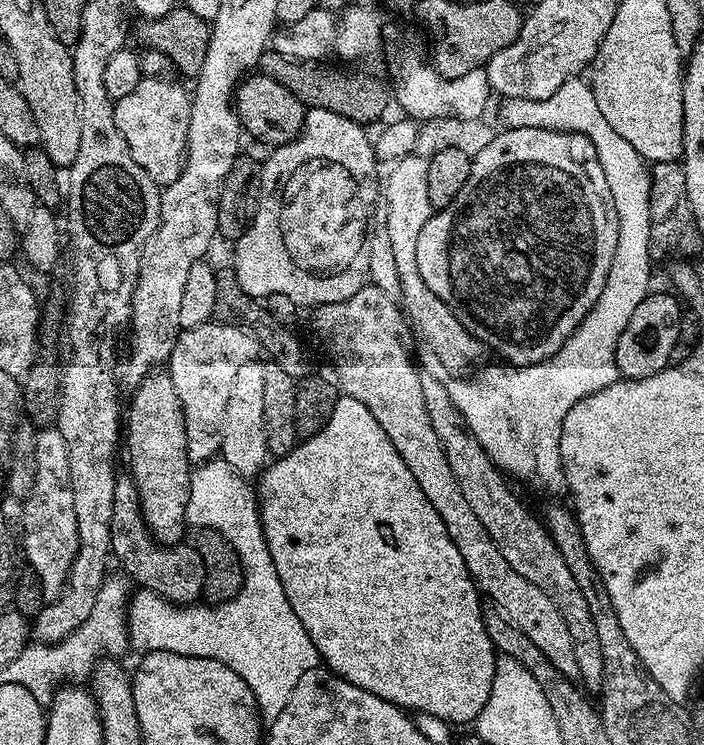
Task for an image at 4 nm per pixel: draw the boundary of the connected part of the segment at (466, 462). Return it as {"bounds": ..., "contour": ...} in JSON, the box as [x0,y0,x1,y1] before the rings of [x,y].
{"bounds":[422,375,604,693],"contour":[[[425,375],[422,390],[430,426],[434,426],[438,442],[442,442],[446,462],[450,462],[450,470],[454,470],[454,478],[458,478],[458,488],[465,495],[466,502],[470,502],[478,522],[486,526],[486,534],[494,538],[494,546],[502,550],[502,558],[506,558],[506,562],[510,562],[510,566],[514,566],[514,570],[518,570],[526,582],[538,586],[538,590],[542,590],[542,594],[546,594],[546,598],[558,606],[558,614],[562,614],[566,627],[570,629],[570,642],[574,642],[574,662],[578,662],[579,683],[589,693],[599,693],[604,687],[602,642],[598,642],[598,633],[594,630],[590,605],[586,603],[582,590],[578,590],[578,582],[574,580],[574,574],[570,574],[570,566],[566,566],[562,554],[558,554],[554,538],[537,517],[536,520],[532,517],[531,510],[508,489],[509,481],[505,473],[493,464],[492,457],[486,454],[479,440],[470,434],[450,394],[446,394],[446,386],[442,386],[442,382],[434,377]]]}

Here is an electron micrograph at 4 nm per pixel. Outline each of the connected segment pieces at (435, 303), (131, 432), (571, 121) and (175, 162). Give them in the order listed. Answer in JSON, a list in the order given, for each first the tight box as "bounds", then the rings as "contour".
[{"bounds":[382,155,486,378],"contour":[[[409,155],[397,160],[387,170],[388,177],[382,180],[382,204],[388,209],[383,209],[382,218],[390,230],[390,251],[394,253],[394,266],[398,269],[398,282],[400,283],[400,296],[406,316],[418,331],[424,335],[427,351],[433,352],[446,366],[451,376],[467,378],[476,375],[486,363],[486,349],[484,343],[422,282],[422,274],[418,274],[418,234],[422,234],[422,226],[432,217],[433,208],[430,206],[430,194],[426,191],[426,170],[428,169],[428,157]]]},{"bounds":[126,370,194,546],"contour":[[[156,370],[135,385],[132,405],[126,408],[126,444],[132,481],[136,484],[140,509],[152,537],[159,544],[175,546],[185,539],[186,506],[194,471],[188,459],[186,422],[174,382],[167,371]]]},{"bounds":[500,77,652,256],"contour":[[[573,77],[571,80],[563,83],[550,96],[550,98],[532,100],[532,99],[510,99],[504,100],[500,110],[502,124],[509,128],[518,129],[554,129],[556,132],[574,132],[580,133],[589,138],[598,155],[598,162],[602,165],[602,172],[606,177],[606,184],[611,190],[611,200],[616,207],[618,214],[618,250],[614,250],[614,256],[624,256],[624,248],[636,246],[640,248],[640,256],[646,256],[646,250],[651,246],[651,182],[652,174],[649,165],[645,159],[640,156],[638,150],[626,142],[621,135],[616,134],[615,130],[602,115],[602,111],[596,102],[596,96],[591,85],[581,77]]]},{"bounds":[114,75,192,186],"contour":[[[145,75],[122,99],[115,101],[114,122],[130,146],[130,154],[146,174],[161,186],[167,186],[178,178],[184,165],[184,152],[188,148],[190,130],[190,110],[192,101],[189,89],[175,84],[172,80],[163,80],[160,76]]]}]

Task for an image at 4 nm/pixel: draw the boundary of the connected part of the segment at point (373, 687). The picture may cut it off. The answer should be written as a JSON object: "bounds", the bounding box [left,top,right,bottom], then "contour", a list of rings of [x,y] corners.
{"bounds":[258,395,498,726],"contour":[[[337,395],[330,422],[326,422],[326,426],[322,426],[322,430],[309,440],[300,440],[296,448],[290,450],[290,454],[273,459],[261,471],[258,483],[260,521],[270,558],[274,558],[274,570],[278,570],[278,578],[282,578],[282,590],[286,590],[286,598],[290,598],[290,606],[294,606],[298,622],[306,626],[306,634],[310,634],[323,667],[336,676],[341,676],[346,682],[409,713],[434,714],[434,718],[453,726],[471,725],[482,706],[486,706],[486,698],[490,698],[490,686],[494,682],[498,655],[484,629],[484,608],[480,604],[482,596],[466,570],[466,562],[462,562],[462,554],[458,554],[458,546],[450,542],[450,534],[446,534],[446,526],[442,518],[438,518],[438,510],[434,510],[434,506],[426,502],[422,486],[414,482],[410,466],[406,466],[402,454],[394,450],[394,442],[386,438],[386,430],[378,426],[374,414],[370,414],[370,410],[366,410],[366,406],[358,402],[358,398]]]}

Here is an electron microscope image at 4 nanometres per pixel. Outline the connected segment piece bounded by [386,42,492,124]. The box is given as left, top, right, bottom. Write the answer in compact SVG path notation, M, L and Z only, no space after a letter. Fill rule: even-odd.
M398 42L387 43L389 48L388 68L392 76L391 91L394 102L405 111L409 119L417 122L427 122L432 119L458 119L464 124L478 119L484 112L492 91L489 86L488 72L485 67L475 68L460 78L445 80L435 75L431 63L426 62L416 53L405 48ZM396 91L396 94L395 94Z

